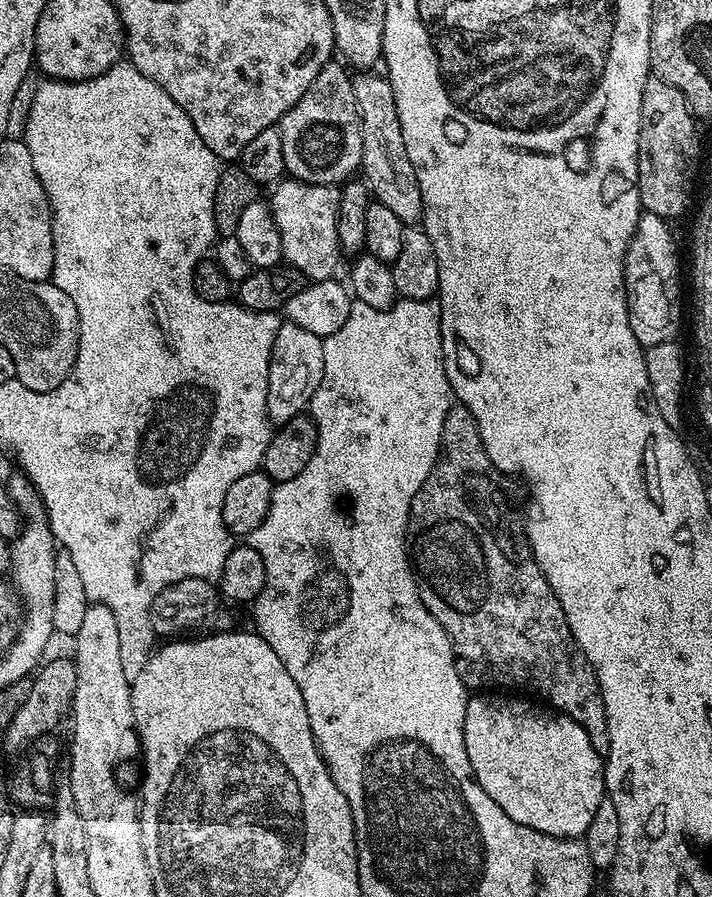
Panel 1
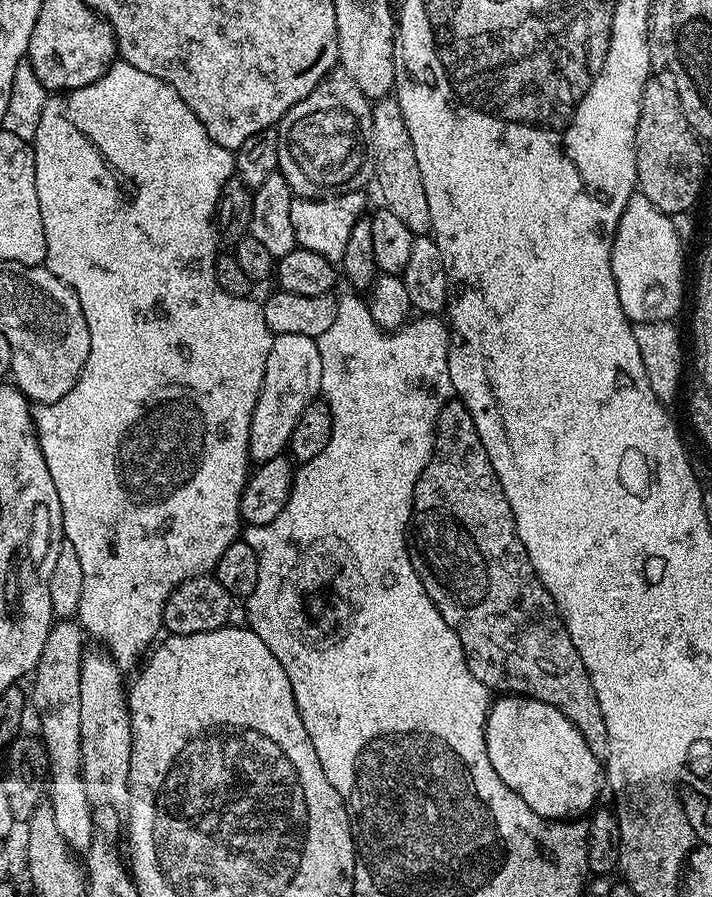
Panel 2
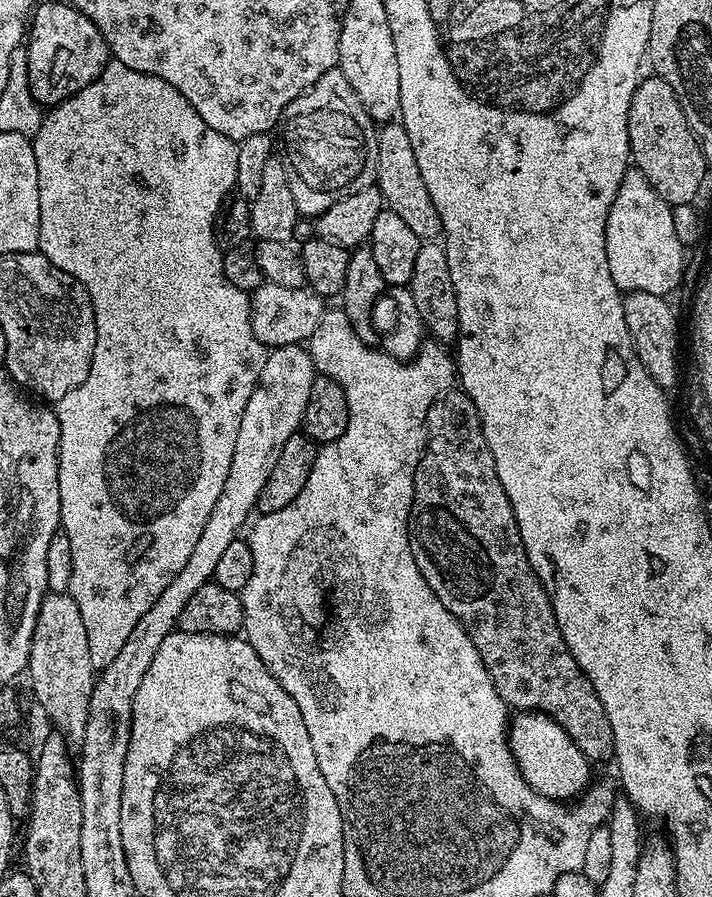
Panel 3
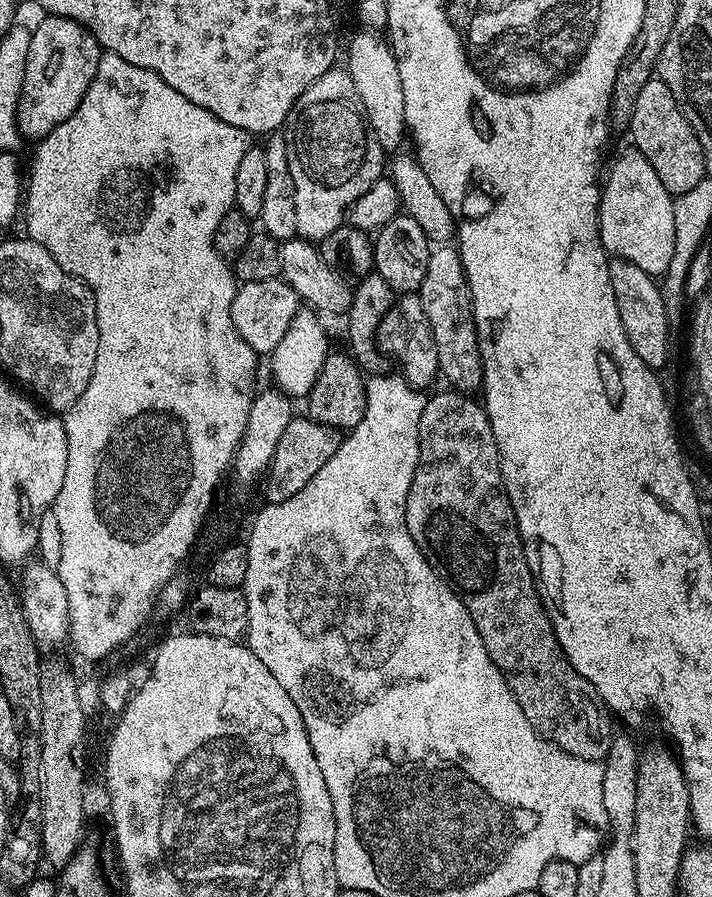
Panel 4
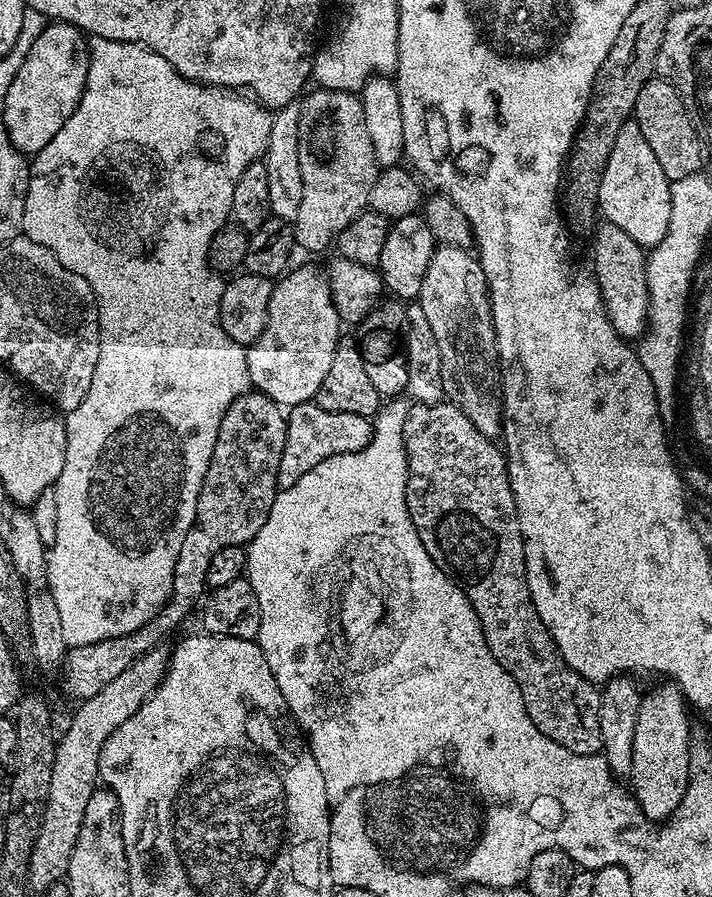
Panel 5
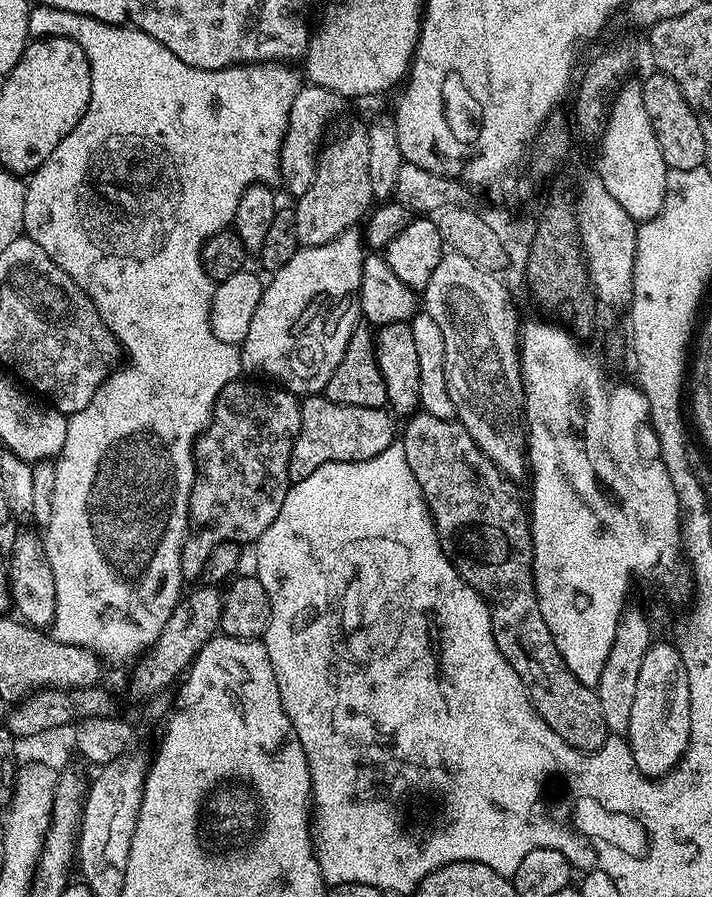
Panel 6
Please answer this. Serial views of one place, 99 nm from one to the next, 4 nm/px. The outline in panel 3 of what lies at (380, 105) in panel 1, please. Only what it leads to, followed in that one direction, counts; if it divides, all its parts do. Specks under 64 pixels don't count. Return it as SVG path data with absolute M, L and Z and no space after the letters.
M388 122L377 131L376 141L378 162L374 184L380 190L387 211L398 214L422 242L435 241L442 232L440 215L426 182L422 182L422 170L418 170L418 158L414 158L414 146L410 146L410 134L406 134L403 123Z

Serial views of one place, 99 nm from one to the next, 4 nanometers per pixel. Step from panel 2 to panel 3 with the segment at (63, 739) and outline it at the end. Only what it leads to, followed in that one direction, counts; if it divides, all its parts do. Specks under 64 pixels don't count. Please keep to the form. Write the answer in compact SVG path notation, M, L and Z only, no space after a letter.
M53 591L45 595L34 626L26 676L32 679L32 692L36 695L41 710L56 723L55 731L69 742L83 741L94 683L94 669L90 662L90 642L86 638L86 625L82 623L82 614L78 614L78 602L74 602L71 595Z

